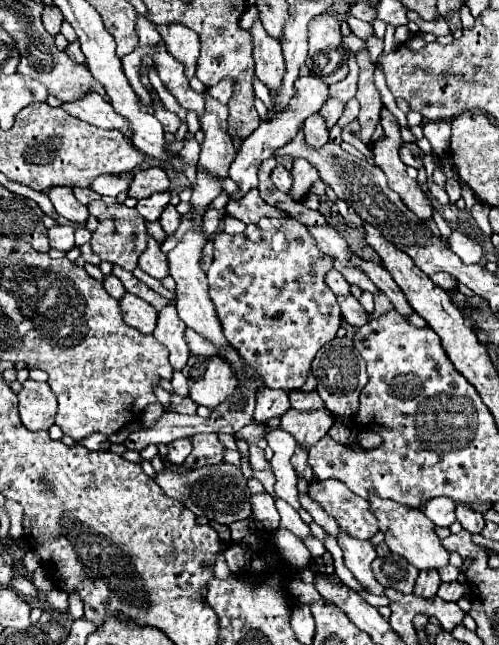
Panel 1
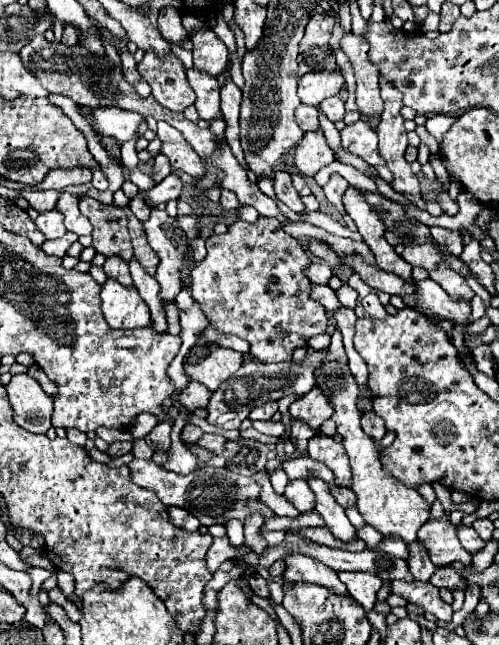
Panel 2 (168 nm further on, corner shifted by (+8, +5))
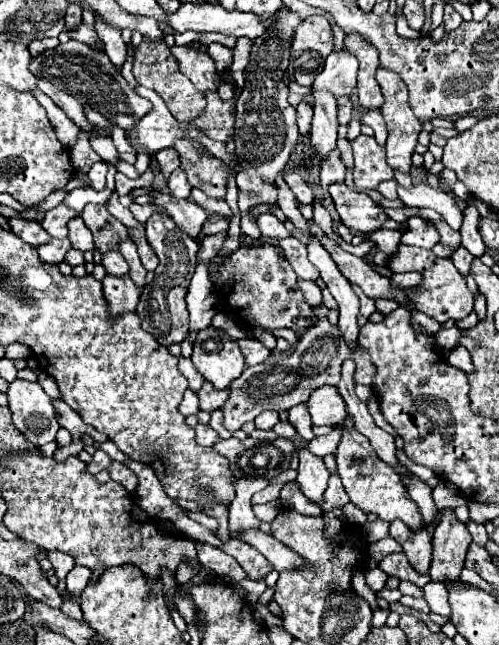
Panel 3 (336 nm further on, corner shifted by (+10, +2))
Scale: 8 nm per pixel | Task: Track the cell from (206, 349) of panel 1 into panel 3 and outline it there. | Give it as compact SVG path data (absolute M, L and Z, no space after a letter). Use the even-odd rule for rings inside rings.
M237 339L235 343L237 343L237 347L241 349L247 365L259 365L259 363L263 363L263 361L269 357L269 353L271 353L269 349L265 349L265 345L261 345L259 341L253 341L253 339Z

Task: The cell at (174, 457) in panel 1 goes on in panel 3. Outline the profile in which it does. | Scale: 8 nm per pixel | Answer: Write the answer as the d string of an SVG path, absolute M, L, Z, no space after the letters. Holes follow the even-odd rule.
M197 425L195 427L195 443L197 445L205 445L205 447L211 447L215 441L219 441L219 435L209 427L209 425Z

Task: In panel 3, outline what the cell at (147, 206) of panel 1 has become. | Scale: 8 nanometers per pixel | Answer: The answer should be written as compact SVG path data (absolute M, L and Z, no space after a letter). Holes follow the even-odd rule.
M175 169L171 173L171 177L167 179L167 189L169 189L169 195L173 199L187 199L189 197L189 191L191 191L191 185L187 183L187 177L181 169Z

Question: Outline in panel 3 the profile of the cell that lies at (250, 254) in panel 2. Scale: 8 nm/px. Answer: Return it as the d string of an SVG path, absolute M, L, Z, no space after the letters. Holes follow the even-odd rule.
M269 239L259 241L249 247L239 247L231 255L213 255L207 259L209 277L215 291L223 291L227 307L239 307L239 327L251 337L263 343L267 349L275 349L277 337L273 335L275 329L287 327L293 331L307 331L313 321L315 313L313 307L307 305L303 293L297 285L297 275L293 273L289 261L279 253L279 247L273 245ZM217 267L217 271L211 271Z

